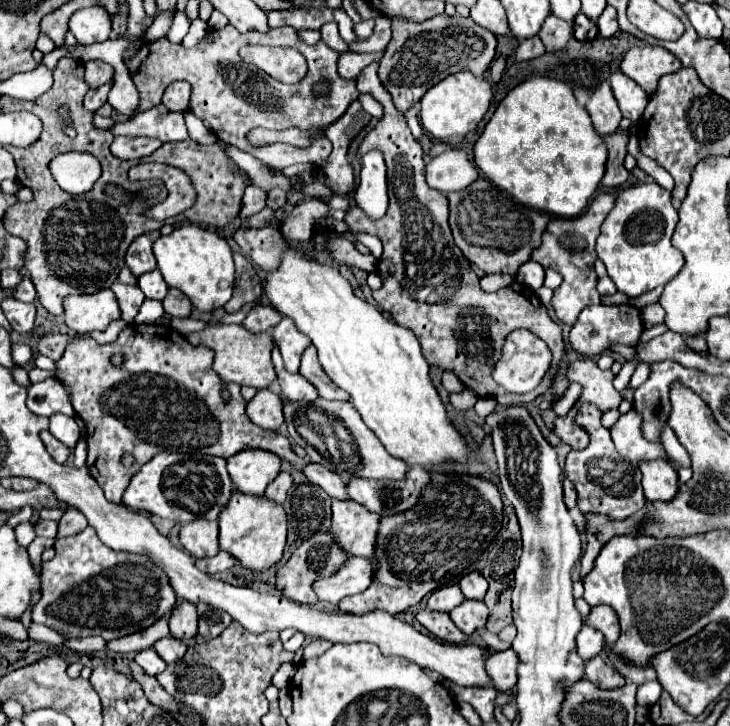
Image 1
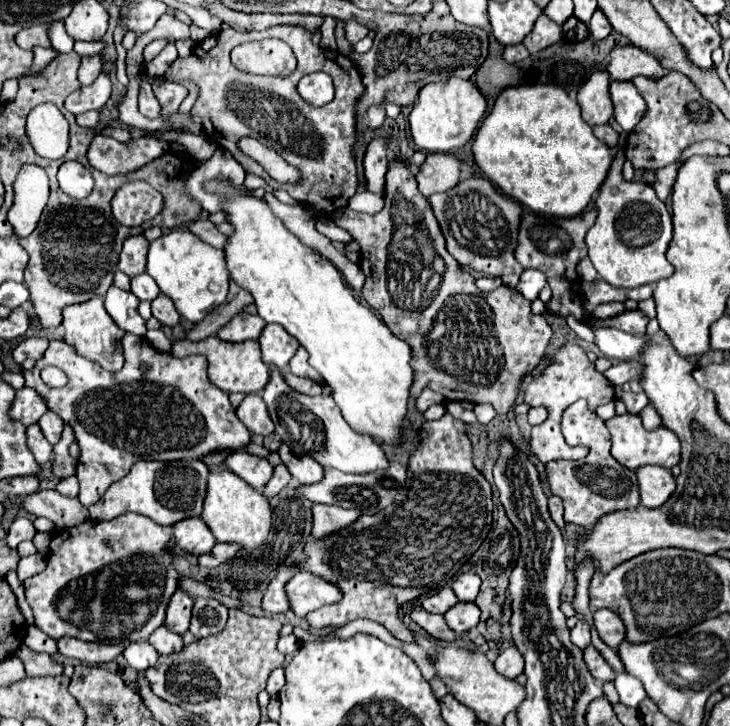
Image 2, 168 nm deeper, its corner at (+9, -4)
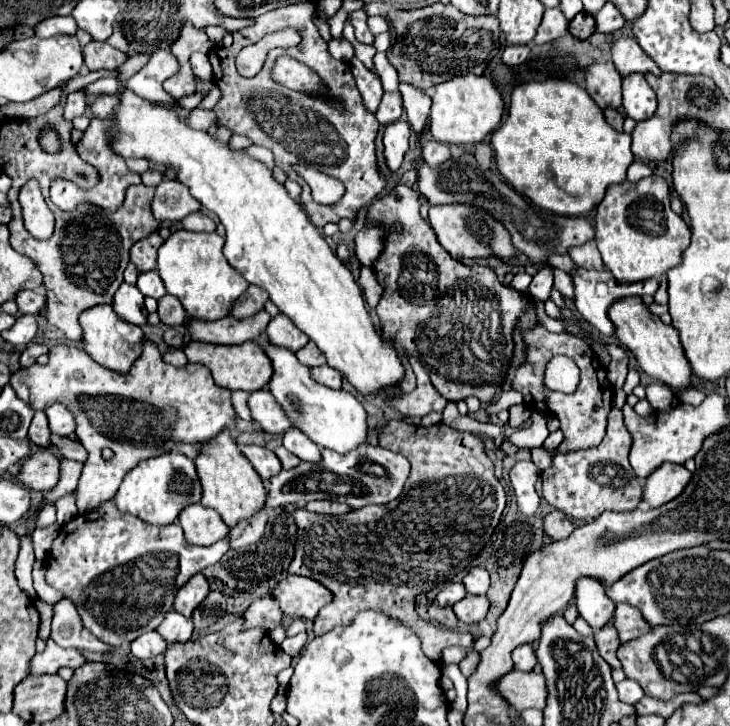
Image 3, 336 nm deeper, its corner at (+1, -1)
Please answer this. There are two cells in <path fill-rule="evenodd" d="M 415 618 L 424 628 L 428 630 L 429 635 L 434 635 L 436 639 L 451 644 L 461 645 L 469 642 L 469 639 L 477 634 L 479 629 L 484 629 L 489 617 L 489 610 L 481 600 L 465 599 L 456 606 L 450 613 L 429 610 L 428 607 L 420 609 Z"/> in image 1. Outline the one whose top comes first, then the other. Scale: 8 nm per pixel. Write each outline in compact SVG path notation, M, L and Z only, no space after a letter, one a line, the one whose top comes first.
M465 599L451 610L450 618L457 628L470 639L479 629L484 629L489 617L489 610L481 600Z
M428 607L420 609L417 613L416 621L422 624L428 630L429 635L434 635L436 639L456 645L469 642L467 635L463 634L452 622L449 613L429 610Z

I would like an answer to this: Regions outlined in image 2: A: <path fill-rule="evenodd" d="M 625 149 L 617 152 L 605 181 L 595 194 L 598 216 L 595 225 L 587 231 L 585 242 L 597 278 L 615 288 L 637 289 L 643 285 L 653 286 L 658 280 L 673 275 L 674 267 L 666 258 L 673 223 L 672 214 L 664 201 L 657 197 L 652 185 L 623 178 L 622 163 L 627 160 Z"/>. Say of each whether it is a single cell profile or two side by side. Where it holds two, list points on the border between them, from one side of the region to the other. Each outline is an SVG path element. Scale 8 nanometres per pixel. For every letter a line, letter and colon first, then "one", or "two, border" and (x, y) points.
A: one

